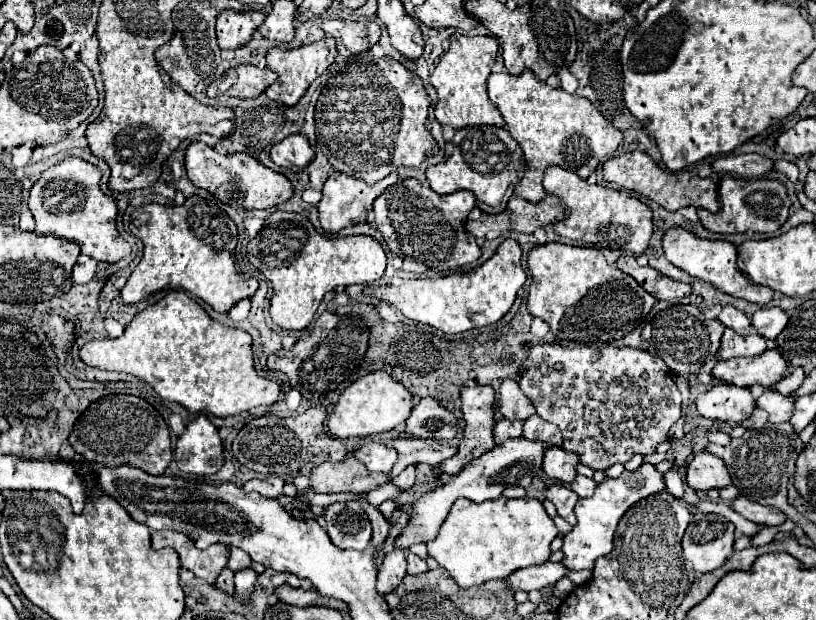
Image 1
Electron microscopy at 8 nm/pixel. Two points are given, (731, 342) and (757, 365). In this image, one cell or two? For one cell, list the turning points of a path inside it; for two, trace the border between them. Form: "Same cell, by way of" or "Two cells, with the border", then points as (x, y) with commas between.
Two cells, with the border (718, 360), (727, 360), (735, 357), (759, 356), (760, 354), (762, 354), (762, 352), (767, 351), (767, 349), (771, 345)

